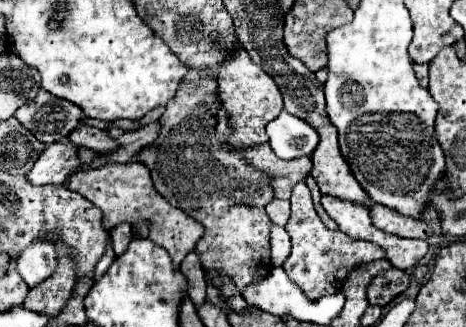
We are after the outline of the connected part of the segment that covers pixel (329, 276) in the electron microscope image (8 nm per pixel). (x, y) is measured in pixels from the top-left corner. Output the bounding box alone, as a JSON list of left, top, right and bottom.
[284,181,386,299]

